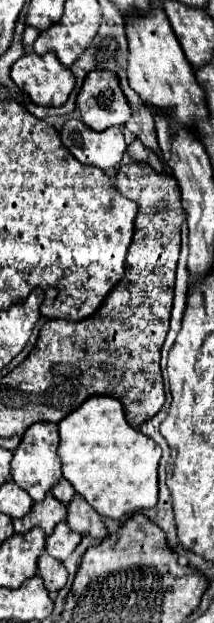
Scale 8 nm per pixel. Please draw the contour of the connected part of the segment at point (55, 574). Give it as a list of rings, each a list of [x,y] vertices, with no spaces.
[[[44,553],[38,559],[38,575],[44,579],[44,585],[50,593],[60,591],[68,579],[68,571],[64,569],[64,565],[60,561],[52,559],[48,553]]]

